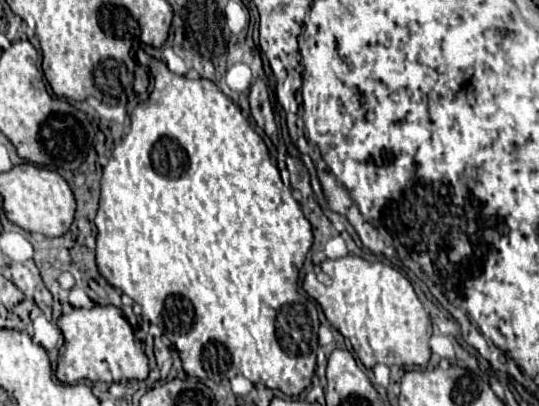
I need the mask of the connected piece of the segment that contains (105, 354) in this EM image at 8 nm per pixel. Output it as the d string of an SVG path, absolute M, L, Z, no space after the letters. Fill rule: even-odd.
M95 306L91 310L85 308L73 308L69 314L63 314L57 322L57 326L63 332L63 346L59 348L59 364L57 364L57 380L59 382L79 382L79 380L89 380L89 382L119 382L121 378L127 380L147 380L149 376L149 360L143 352L141 342L135 338L133 328L125 320L123 312L115 306Z

